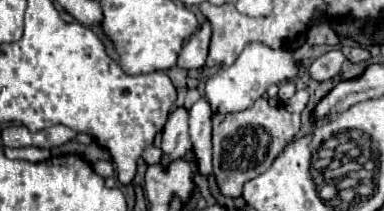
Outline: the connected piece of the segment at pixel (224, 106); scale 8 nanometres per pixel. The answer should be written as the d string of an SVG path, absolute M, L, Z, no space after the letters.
M249 43L231 67L223 69L215 77L209 77L207 87L205 87L205 99L211 103L213 111L219 111L219 113L243 111L251 107L267 91L269 85L291 81L299 73L299 67L293 55L295 51L289 47L269 49L269 45Z

